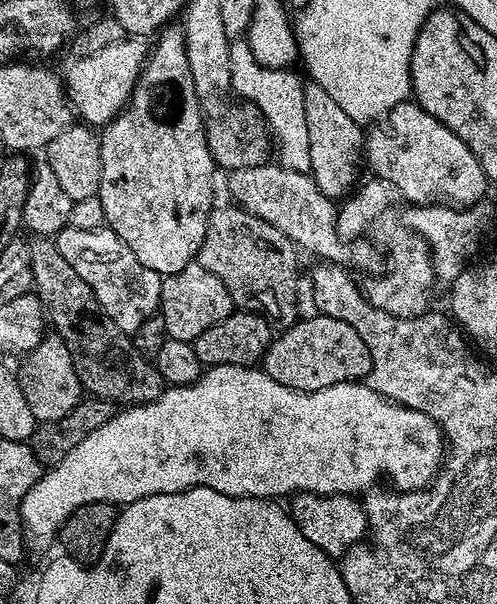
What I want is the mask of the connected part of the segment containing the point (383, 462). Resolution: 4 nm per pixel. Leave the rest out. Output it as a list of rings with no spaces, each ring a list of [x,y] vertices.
[[[212,365],[207,371],[201,372],[200,380],[191,385],[174,385],[165,388],[156,401],[149,401],[143,407],[128,407],[123,411],[116,411],[108,422],[92,431],[61,462],[41,472],[38,483],[26,491],[20,508],[20,518],[24,524],[24,536],[29,546],[37,545],[44,549],[51,541],[57,540],[60,529],[66,519],[78,507],[88,501],[111,501],[117,507],[129,505],[150,495],[159,493],[181,493],[187,489],[197,489],[205,485],[222,495],[231,497],[266,497],[269,499],[284,499],[297,493],[314,493],[317,495],[331,495],[342,493],[345,495],[360,495],[371,490],[377,484],[380,476],[384,476],[389,486],[396,491],[411,491],[413,489],[427,489],[436,474],[440,472],[441,464],[446,456],[446,442],[444,434],[440,432],[440,424],[430,415],[422,411],[414,411],[405,405],[397,405],[389,397],[376,393],[366,383],[343,381],[334,387],[322,387],[318,391],[298,391],[290,387],[282,387],[270,375],[264,373],[263,368],[246,365]]]

